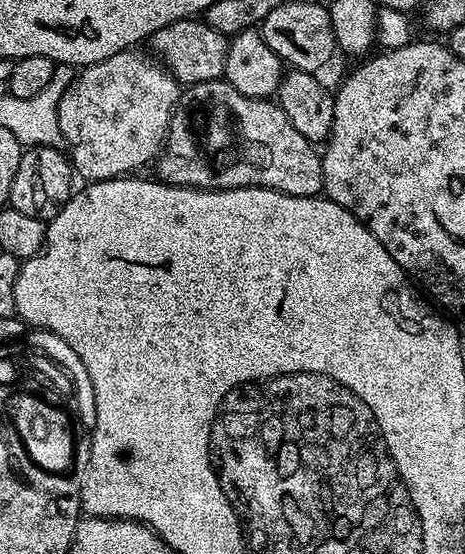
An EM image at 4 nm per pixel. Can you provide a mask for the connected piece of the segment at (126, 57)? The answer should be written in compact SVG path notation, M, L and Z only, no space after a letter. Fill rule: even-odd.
M142 50L112 54L104 62L83 67L60 98L62 138L83 181L116 180L137 173L137 168L157 161L163 151L180 85L153 55L138 51Z

